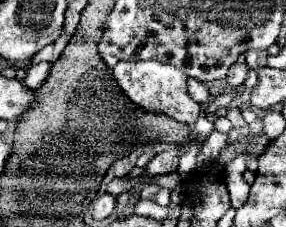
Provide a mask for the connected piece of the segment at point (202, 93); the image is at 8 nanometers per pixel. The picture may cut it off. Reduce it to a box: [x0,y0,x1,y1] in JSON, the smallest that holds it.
[188,79,210,103]

